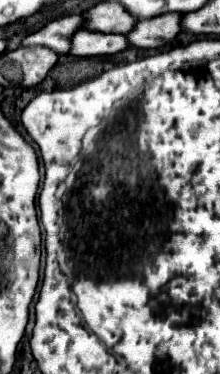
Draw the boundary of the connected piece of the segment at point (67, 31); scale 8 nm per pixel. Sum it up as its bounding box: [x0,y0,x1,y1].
[24,16,84,54]

